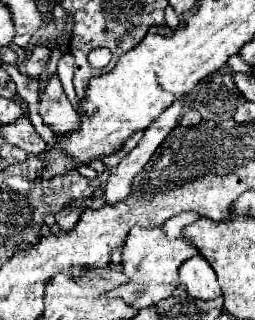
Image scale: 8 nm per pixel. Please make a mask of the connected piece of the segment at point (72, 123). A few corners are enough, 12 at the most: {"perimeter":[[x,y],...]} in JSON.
{"perimeter":[[58,74],[46,80],[40,116],[56,134],[78,128]]}

